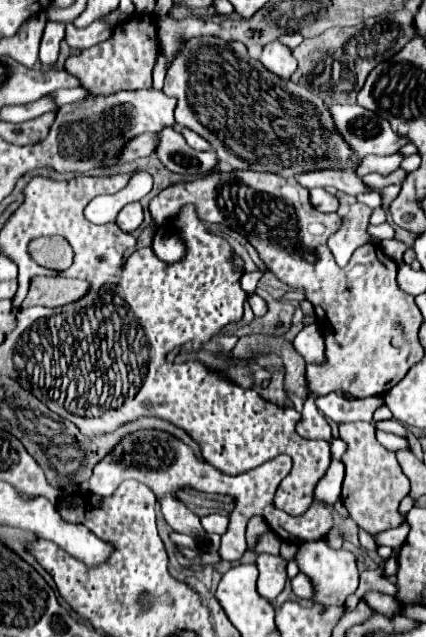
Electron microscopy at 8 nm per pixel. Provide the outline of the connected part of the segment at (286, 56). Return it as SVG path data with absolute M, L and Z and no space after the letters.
M279 40L267 44L267 46L263 48L263 54L261 54L259 60L261 60L261 64L263 64L267 70L271 70L273 74L277 74L277 76L281 76L281 78L285 78L285 80L289 80L291 74L293 74L295 68L297 68L297 60L293 58L291 50L289 50L285 44L281 44Z

